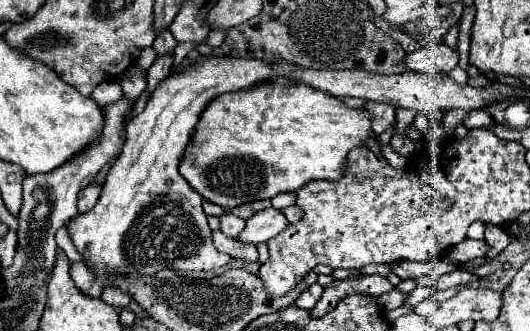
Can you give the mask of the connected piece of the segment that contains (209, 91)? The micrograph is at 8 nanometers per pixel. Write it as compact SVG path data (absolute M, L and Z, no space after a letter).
M211 57L211 59L203 61L203 63L199 63L197 67L183 69L181 73L173 73L173 75L169 75L167 79L161 81L161 85L153 91L151 99L147 101L145 111L143 111L141 115L133 117L133 119L127 123L127 139L125 139L125 145L123 145L123 149L121 149L117 161L113 163L113 167L111 167L109 173L107 173L107 181L103 183L103 191L101 191L99 201L95 203L95 207L93 207L91 211L73 217L73 219L69 221L69 225L67 225L67 231L69 231L69 237L71 237L73 245L75 245L75 249L81 253L83 261L87 263L87 267L91 267L91 271L93 271L95 277L103 283L103 287L115 287L115 279L121 277L121 275L127 277L127 279L137 279L137 275L141 275L141 277L151 277L151 275L155 275L155 273L161 271L161 269L173 269L173 271L193 271L193 269L201 269L201 271L213 271L213 269L219 269L219 267L223 267L223 265L227 265L227 263L231 261L229 255L219 253L219 251L213 247L211 229L209 229L209 225L207 225L207 215L205 215L203 209L201 209L203 197L197 195L197 191L193 191L193 189L189 187L189 183L181 177L181 173L179 173L177 167L179 167L179 163L181 163L181 157L183 157L183 153L185 153L185 147L187 147L189 141L191 141L191 135L193 135L193 131L195 131L195 125L199 123L201 113L203 113L205 107L213 101L213 97L219 97L219 95L223 95L223 93L233 93L233 91L241 91L241 89L253 87L253 85L257 85L257 83L263 83L263 81L269 79L271 75L285 75L291 67L293 67L293 65L291 65L291 63L285 63L285 61L283 61L283 63L273 63L273 65L269 65L269 63L259 61L259 59Z

